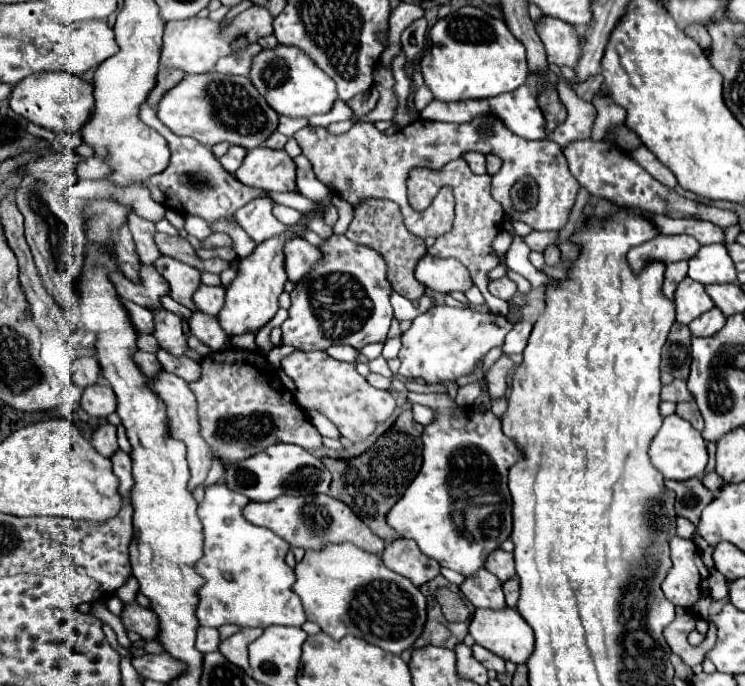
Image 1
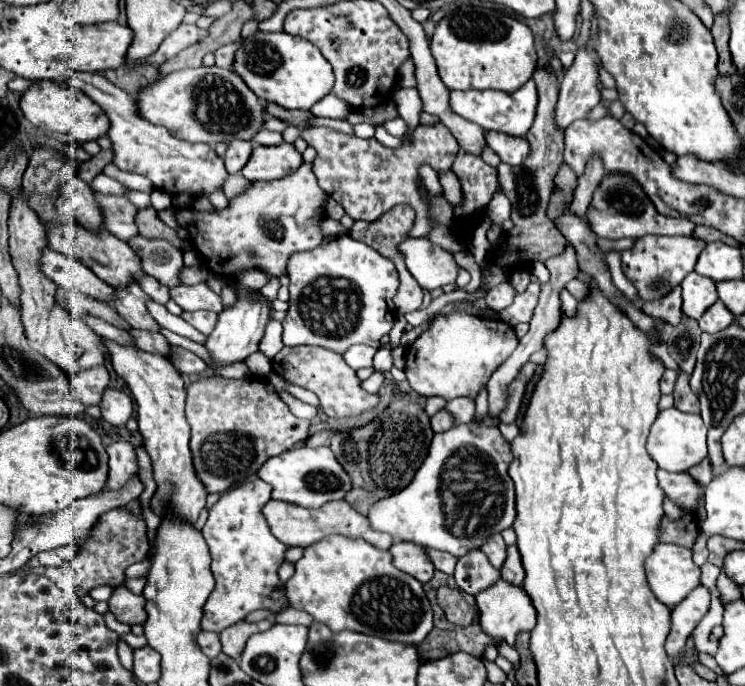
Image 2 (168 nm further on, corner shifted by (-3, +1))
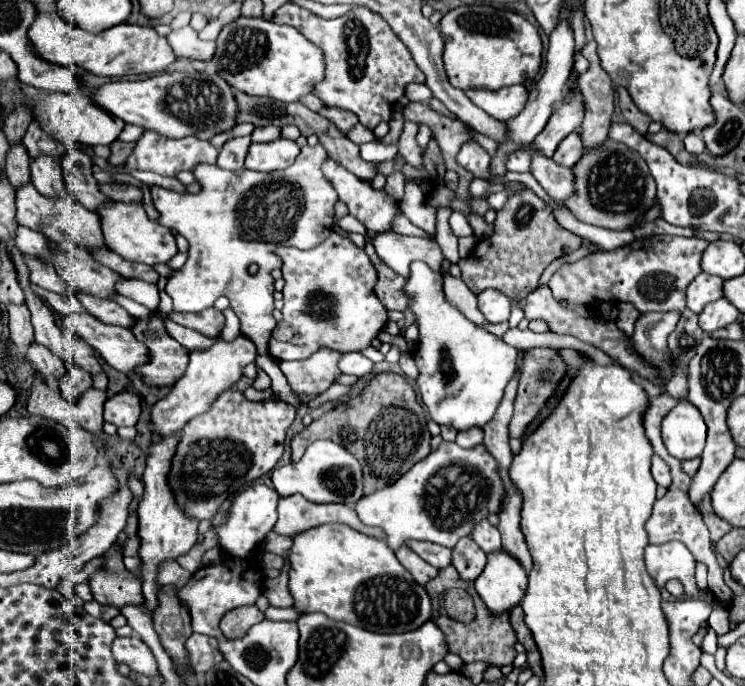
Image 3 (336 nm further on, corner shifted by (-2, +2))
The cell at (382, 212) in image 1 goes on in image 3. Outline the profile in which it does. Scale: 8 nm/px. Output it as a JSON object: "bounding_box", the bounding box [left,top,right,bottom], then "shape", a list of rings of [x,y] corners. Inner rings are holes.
{"bounding_box":[366,234,408,312],"shape":[[[366,234],[366,254],[370,256],[376,272],[378,272],[378,282],[374,286],[374,292],[378,300],[382,300],[384,308],[388,310],[398,310],[404,312],[408,306],[408,298],[402,294],[404,286],[404,276],[398,276],[394,270],[390,270],[382,260],[378,260],[378,254],[374,252],[374,246],[370,244],[370,234]]]}

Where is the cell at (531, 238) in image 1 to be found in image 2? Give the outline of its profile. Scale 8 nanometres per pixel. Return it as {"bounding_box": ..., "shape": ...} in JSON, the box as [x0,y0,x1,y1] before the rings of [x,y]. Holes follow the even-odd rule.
{"bounding_box":[489,65,567,287],"shape":[[[549,65],[537,67],[533,77],[537,91],[539,91],[539,105],[537,105],[537,117],[531,131],[525,135],[531,143],[531,155],[523,161],[523,167],[499,167],[499,183],[503,187],[503,193],[511,201],[511,221],[515,227],[505,235],[505,243],[509,247],[509,255],[503,259],[503,263],[491,261],[491,279],[489,287],[501,283],[507,279],[505,267],[521,267],[529,265],[533,261],[547,261],[553,255],[559,255],[565,249],[567,239],[555,229],[555,223],[547,219],[547,203],[549,195],[553,191],[553,177],[563,163],[563,129],[555,129],[555,101],[559,97],[559,79],[549,71]]]}

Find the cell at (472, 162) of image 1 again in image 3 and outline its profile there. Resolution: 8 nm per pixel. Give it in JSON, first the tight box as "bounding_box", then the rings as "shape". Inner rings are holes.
{"bounding_box":[398,121,423,170],"shape":[[[406,121],[398,140],[398,152],[417,170],[423,168],[423,151],[416,141],[418,123]]]}

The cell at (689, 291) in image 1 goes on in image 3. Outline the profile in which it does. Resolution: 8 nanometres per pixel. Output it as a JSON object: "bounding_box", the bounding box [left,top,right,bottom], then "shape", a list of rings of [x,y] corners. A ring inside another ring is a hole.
{"bounding_box":[686,274,724,314],"shape":[[[700,274],[692,280],[692,284],[686,290],[686,300],[688,300],[688,308],[696,314],[702,312],[702,308],[714,300],[720,300],[724,296],[722,292],[722,284],[724,280],[712,274]]]}

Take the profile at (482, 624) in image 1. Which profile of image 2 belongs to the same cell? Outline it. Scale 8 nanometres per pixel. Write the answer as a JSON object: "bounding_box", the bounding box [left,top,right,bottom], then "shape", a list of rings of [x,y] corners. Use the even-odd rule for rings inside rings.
{"bounding_box":[477,581,535,646],"shape":[[[497,581],[493,587],[489,587],[487,591],[479,593],[477,599],[477,607],[479,607],[479,625],[483,629],[483,633],[487,633],[491,639],[495,641],[505,641],[511,646],[515,646],[515,639],[519,633],[523,631],[531,631],[535,627],[535,609],[531,605],[531,599],[527,597],[527,593],[521,587],[515,587],[507,581]]]}

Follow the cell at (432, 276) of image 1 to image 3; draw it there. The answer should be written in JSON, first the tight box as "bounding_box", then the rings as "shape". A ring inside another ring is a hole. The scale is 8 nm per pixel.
{"bounding_box":[372,232,444,276],"shape":[[[380,232],[372,236],[372,244],[380,260],[402,276],[408,276],[408,266],[414,260],[426,262],[432,270],[438,270],[444,262],[440,246],[428,238],[402,236],[396,232]]]}

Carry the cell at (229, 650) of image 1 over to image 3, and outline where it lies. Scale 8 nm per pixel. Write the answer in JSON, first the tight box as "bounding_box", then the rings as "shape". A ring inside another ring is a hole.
{"bounding_box":[220,604,264,640],"shape":[[[250,604],[250,606],[242,606],[226,612],[222,616],[220,630],[228,640],[234,640],[234,638],[242,638],[250,630],[250,626],[262,620],[264,620],[264,612],[260,612],[254,604]]]}

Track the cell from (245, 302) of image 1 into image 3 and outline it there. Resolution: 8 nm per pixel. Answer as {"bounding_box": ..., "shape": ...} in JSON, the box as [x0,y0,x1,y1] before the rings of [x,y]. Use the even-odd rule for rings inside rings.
{"bounding_box":[152,336,256,438],"shape":[[[238,336],[234,342],[224,342],[222,338],[214,338],[214,346],[208,350],[198,350],[190,354],[190,364],[186,374],[172,386],[170,394],[158,400],[152,408],[152,432],[160,438],[170,434],[180,434],[184,424],[188,424],[194,416],[210,410],[210,404],[232,388],[242,376],[244,368],[256,360],[256,348],[246,336]]]}

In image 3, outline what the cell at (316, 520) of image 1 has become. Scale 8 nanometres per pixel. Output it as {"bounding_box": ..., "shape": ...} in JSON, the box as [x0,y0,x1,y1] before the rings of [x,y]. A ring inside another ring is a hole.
{"bounding_box":[274,494,384,538],"shape":[[[294,494],[278,500],[278,522],[274,530],[278,534],[294,536],[304,532],[306,528],[314,528],[320,524],[330,524],[330,522],[342,522],[348,524],[350,528],[374,536],[374,538],[384,538],[384,532],[374,526],[366,526],[358,520],[354,508],[346,504],[316,504],[308,502],[304,496]]]}

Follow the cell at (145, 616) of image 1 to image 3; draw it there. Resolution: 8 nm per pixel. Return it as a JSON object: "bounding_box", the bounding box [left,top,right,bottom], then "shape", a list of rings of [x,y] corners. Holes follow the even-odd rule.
{"bounding_box":[88,568,144,608],"shape":[[[98,568],[90,580],[88,586],[92,590],[92,596],[96,602],[100,604],[110,604],[116,608],[122,608],[126,604],[134,604],[134,606],[142,606],[144,598],[142,598],[142,582],[134,572],[106,572],[104,568]]]}

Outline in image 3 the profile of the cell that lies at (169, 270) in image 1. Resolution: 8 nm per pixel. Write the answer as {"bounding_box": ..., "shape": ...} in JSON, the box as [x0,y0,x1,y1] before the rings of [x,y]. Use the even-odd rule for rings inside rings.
{"bounding_box":[100,202,178,266],"shape":[[[114,202],[114,204],[110,204],[110,208],[102,208],[100,224],[102,224],[102,234],[106,240],[106,246],[130,262],[142,262],[142,264],[154,266],[158,262],[168,262],[178,252],[176,240],[170,234],[170,230],[160,226],[158,222],[152,222],[148,218],[142,202],[138,202],[138,204]]]}

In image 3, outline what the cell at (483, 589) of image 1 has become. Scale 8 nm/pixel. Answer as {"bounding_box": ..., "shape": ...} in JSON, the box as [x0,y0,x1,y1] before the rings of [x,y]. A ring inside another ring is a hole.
{"bounding_box":[452,536,486,580],"shape":[[[464,536],[452,548],[452,566],[460,572],[462,580],[476,580],[486,566],[486,552],[470,536]]]}

